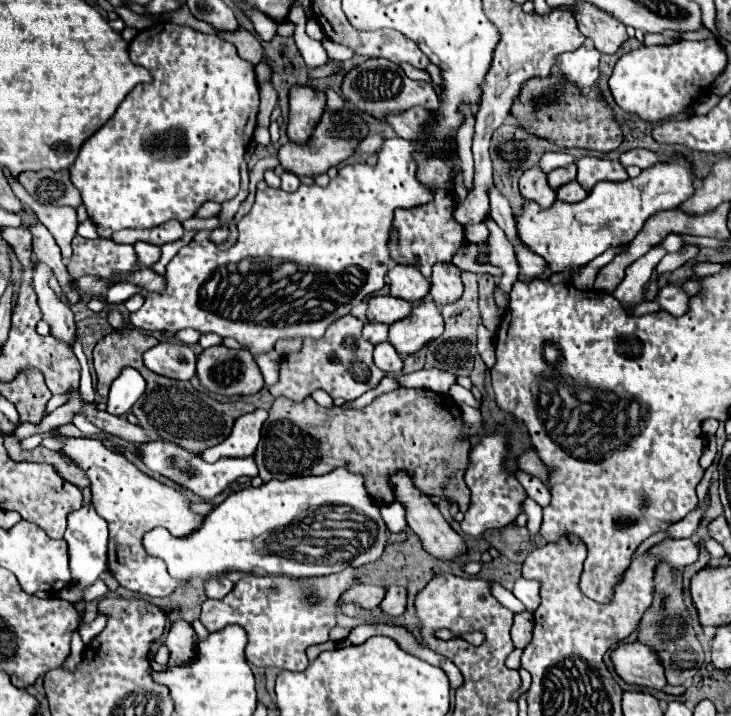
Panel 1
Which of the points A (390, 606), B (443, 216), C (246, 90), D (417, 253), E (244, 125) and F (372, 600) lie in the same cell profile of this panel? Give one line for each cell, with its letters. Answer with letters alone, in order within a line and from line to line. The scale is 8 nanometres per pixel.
A
B D
C E
F

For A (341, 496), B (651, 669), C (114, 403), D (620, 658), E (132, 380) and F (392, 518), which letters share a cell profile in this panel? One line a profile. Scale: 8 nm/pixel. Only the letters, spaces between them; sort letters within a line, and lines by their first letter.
A
B D
C E
F

